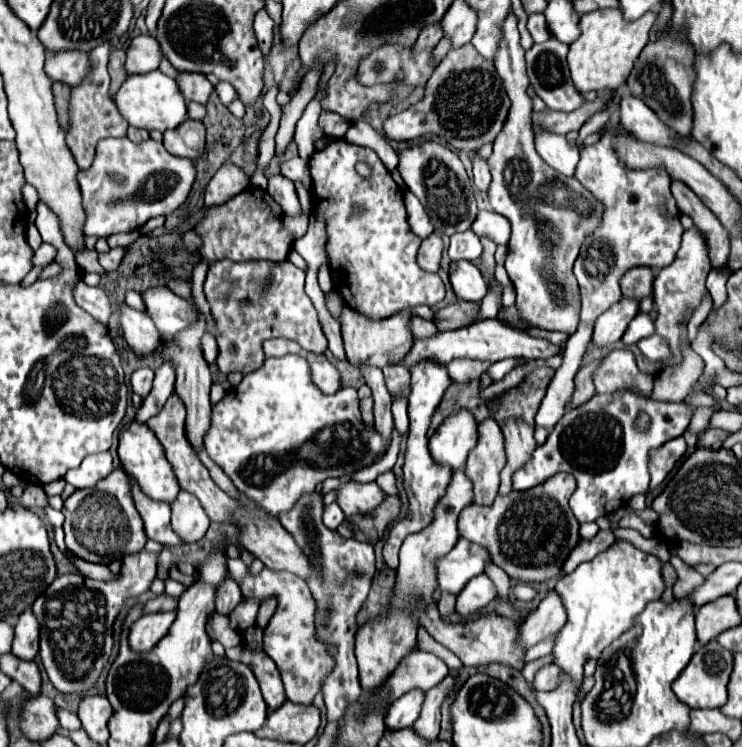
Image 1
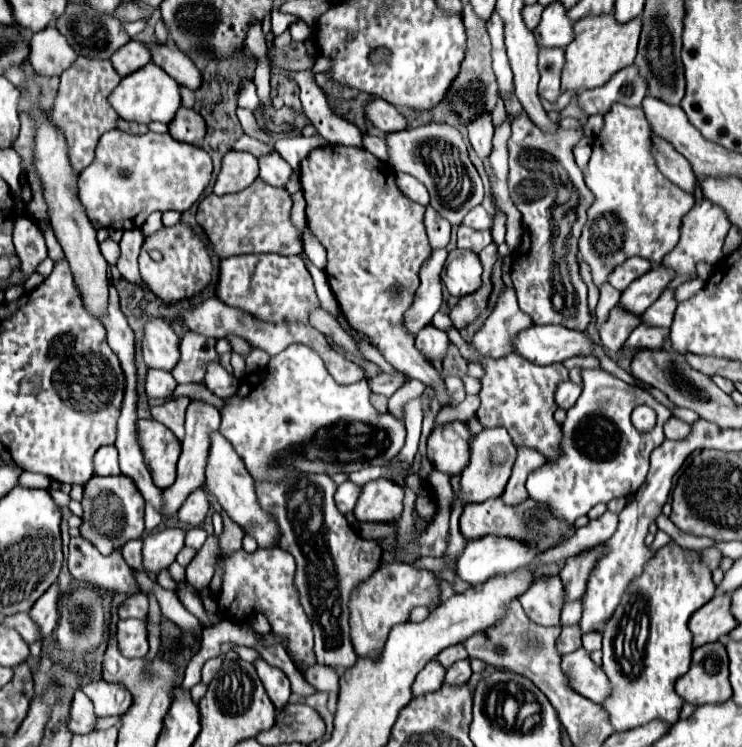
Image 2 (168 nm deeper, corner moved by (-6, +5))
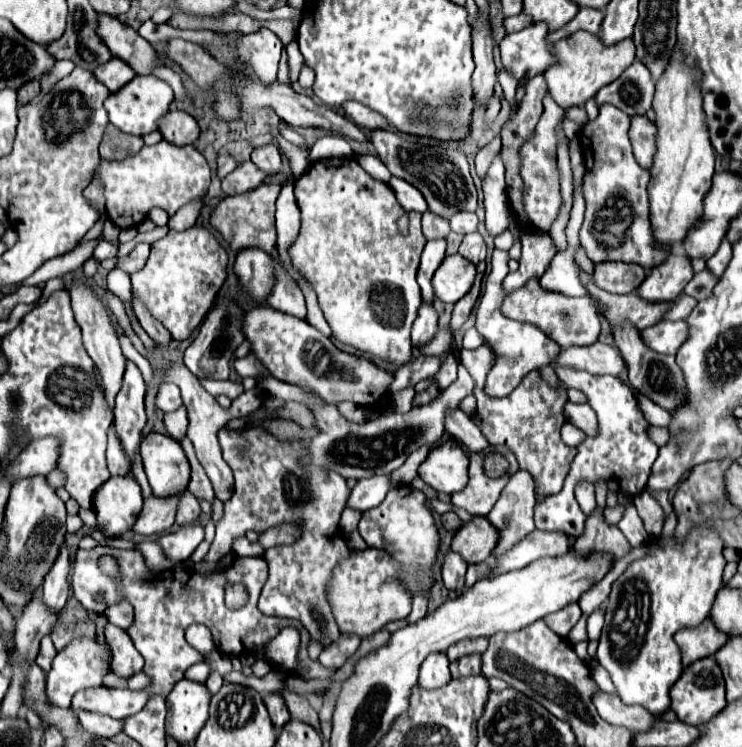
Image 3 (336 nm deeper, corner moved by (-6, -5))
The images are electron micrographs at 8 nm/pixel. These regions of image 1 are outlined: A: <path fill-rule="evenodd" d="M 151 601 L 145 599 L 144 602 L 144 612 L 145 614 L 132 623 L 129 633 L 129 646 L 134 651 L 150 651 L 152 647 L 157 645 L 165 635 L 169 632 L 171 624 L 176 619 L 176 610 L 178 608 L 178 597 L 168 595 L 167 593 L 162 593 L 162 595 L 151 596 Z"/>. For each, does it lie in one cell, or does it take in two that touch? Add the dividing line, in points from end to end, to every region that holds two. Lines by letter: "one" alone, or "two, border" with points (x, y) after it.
A: two, border (175, 611), (155, 611), (145, 614)

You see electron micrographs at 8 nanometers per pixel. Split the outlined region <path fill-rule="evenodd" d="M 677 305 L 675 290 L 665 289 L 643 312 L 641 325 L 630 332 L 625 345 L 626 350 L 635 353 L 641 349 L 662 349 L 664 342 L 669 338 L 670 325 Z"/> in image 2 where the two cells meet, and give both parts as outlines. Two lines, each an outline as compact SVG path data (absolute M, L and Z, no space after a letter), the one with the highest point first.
M665 289L661 296L643 312L641 315L642 323L670 328L677 305L675 290Z
M641 323L630 332L625 348L631 353L641 349L662 349L664 342L669 338L670 328L657 327Z

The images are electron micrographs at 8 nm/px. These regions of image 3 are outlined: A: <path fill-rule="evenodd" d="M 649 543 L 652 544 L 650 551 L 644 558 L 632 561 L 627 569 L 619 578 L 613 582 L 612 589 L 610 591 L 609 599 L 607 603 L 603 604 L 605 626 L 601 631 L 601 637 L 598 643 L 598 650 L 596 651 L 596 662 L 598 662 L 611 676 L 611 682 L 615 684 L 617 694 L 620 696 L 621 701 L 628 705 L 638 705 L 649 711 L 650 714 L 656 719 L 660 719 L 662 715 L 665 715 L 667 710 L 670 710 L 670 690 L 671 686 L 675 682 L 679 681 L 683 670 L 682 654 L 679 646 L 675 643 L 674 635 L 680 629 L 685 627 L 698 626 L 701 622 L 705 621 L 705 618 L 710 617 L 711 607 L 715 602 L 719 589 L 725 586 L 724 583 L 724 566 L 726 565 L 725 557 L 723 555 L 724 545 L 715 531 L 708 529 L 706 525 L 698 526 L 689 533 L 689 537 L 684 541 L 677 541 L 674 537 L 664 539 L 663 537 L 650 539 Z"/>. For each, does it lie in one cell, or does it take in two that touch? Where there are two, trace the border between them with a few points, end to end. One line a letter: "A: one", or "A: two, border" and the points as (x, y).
A: one

